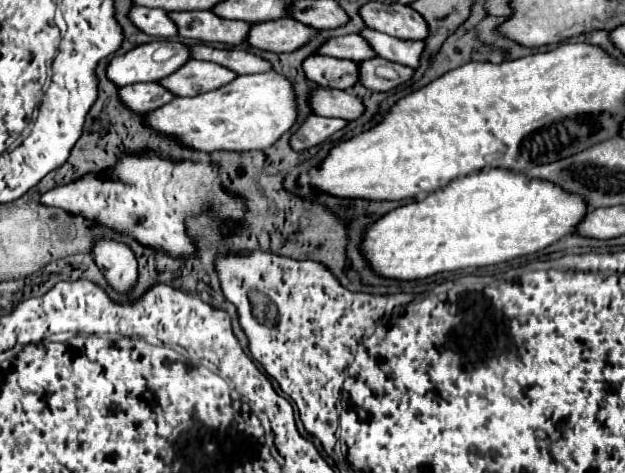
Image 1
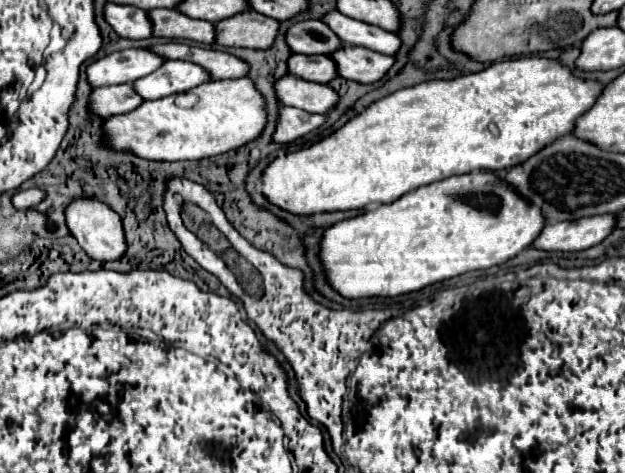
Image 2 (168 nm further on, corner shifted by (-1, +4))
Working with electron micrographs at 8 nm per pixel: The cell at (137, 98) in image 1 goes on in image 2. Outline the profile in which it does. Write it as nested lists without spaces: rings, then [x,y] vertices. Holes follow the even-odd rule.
[[[120,84],[120,86],[94,88],[88,108],[98,118],[110,118],[134,110],[136,106],[140,106],[140,102],[144,100],[132,90],[130,84]]]

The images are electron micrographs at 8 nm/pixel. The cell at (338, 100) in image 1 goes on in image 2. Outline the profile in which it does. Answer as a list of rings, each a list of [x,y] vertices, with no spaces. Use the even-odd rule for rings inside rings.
[[[284,74],[282,78],[278,78],[274,82],[274,92],[278,104],[294,106],[316,114],[326,114],[338,102],[338,94],[330,86],[306,82],[292,74]]]

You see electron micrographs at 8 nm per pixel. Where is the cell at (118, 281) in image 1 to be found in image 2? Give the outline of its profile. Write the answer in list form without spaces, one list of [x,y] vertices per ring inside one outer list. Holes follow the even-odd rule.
[[[76,198],[66,206],[64,216],[66,216],[70,234],[80,242],[80,246],[86,250],[86,254],[90,258],[116,260],[126,252],[126,240],[124,240],[120,216],[108,204],[104,204],[96,198]]]

